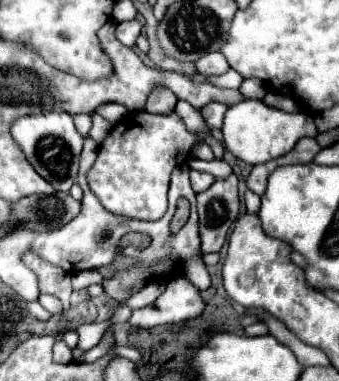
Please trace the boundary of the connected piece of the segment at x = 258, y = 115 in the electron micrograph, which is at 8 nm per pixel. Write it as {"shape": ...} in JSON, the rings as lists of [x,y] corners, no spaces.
{"shape":[[[244,100],[228,108],[224,118],[224,144],[228,150],[242,162],[248,164],[262,164],[274,160],[294,148],[294,144],[304,136],[316,136],[314,118],[308,118],[304,112],[284,112],[272,106],[266,106],[262,100]]]}

